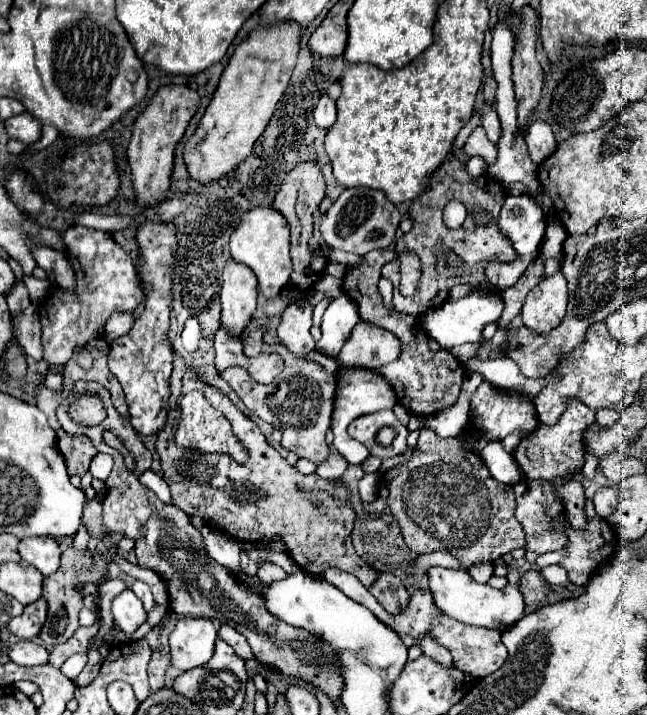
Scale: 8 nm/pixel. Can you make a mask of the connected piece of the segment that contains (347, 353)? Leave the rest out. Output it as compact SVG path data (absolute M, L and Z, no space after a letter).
M360 320L334 360L338 368L378 370L398 360L400 354L400 340L392 332Z

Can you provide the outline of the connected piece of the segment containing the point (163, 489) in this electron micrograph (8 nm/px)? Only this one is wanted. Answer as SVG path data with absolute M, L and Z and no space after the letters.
M146 470L146 472L140 476L140 482L146 484L150 490L154 490L158 498L162 498L162 500L166 500L166 502L172 502L172 498L170 498L170 488L168 488L168 484L164 482L162 476L154 474L152 470Z

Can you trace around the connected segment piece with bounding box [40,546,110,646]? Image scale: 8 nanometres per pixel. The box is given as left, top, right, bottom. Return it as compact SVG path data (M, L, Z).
M66 546L62 550L62 566L44 578L44 594L42 598L48 602L48 620L44 628L40 630L40 638L44 640L46 646L56 646L66 642L76 630L78 630L78 612L84 606L84 594L82 586L84 584L100 584L102 578L108 574L108 558L98 550L98 548L86 548L86 550L76 550L72 546Z

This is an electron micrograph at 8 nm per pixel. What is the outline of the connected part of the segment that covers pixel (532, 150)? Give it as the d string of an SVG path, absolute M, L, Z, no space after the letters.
M536 120L528 130L526 130L526 146L528 146L528 154L532 158L534 164L540 164L544 162L556 148L556 142L554 142L554 134L552 134L552 128L548 122L544 120Z

